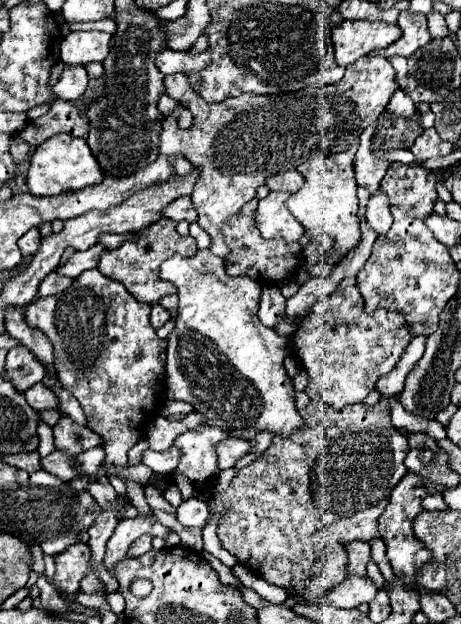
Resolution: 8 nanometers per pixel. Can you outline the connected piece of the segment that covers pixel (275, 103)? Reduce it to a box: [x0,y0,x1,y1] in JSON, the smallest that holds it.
[160,56,398,258]

